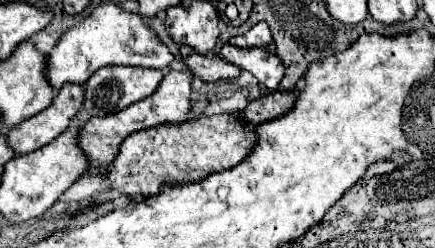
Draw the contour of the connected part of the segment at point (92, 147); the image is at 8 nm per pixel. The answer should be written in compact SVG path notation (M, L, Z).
M169 70L161 80L161 88L157 88L157 92L149 96L149 100L141 100L141 104L131 104L129 108L125 108L125 112L117 112L113 116L103 116L103 118L85 122L85 126L79 130L79 148L83 148L83 154L89 160L89 168L85 174L103 176L113 166L113 160L119 154L119 146L129 134L157 126L161 122L185 122L191 110L191 104L189 104L191 78L193 76L189 70L181 70L181 72Z

